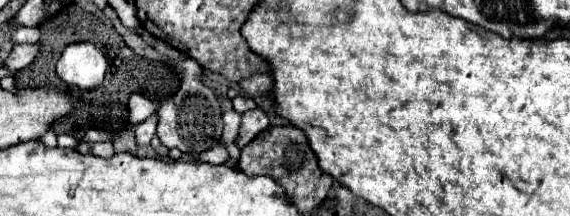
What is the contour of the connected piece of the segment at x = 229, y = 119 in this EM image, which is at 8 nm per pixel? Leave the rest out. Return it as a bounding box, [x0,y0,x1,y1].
[221,111,241,157]

